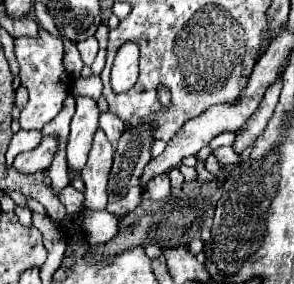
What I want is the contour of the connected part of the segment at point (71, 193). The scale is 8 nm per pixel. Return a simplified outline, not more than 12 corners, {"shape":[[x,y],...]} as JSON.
{"shape":[[70,184],[58,198],[67,214],[82,213],[84,194]]}

